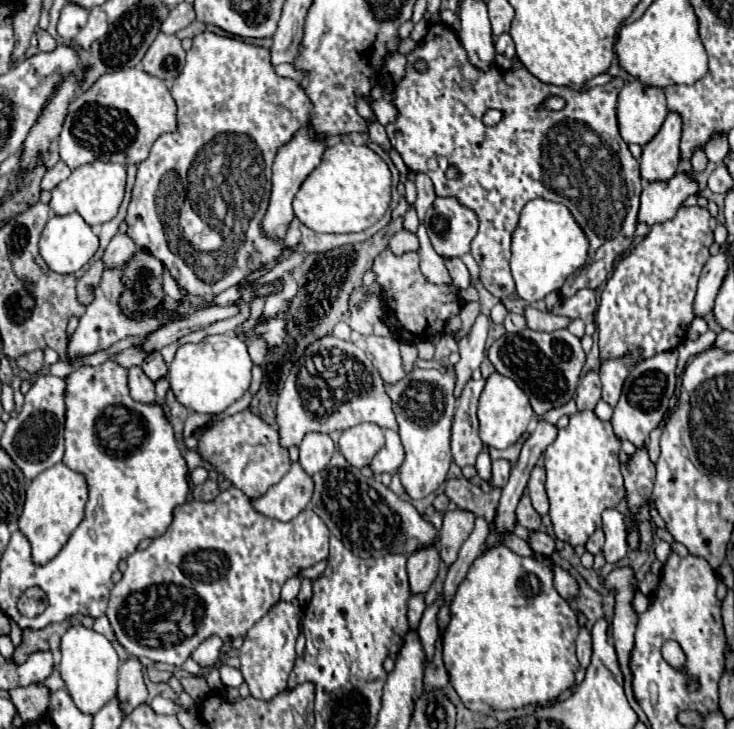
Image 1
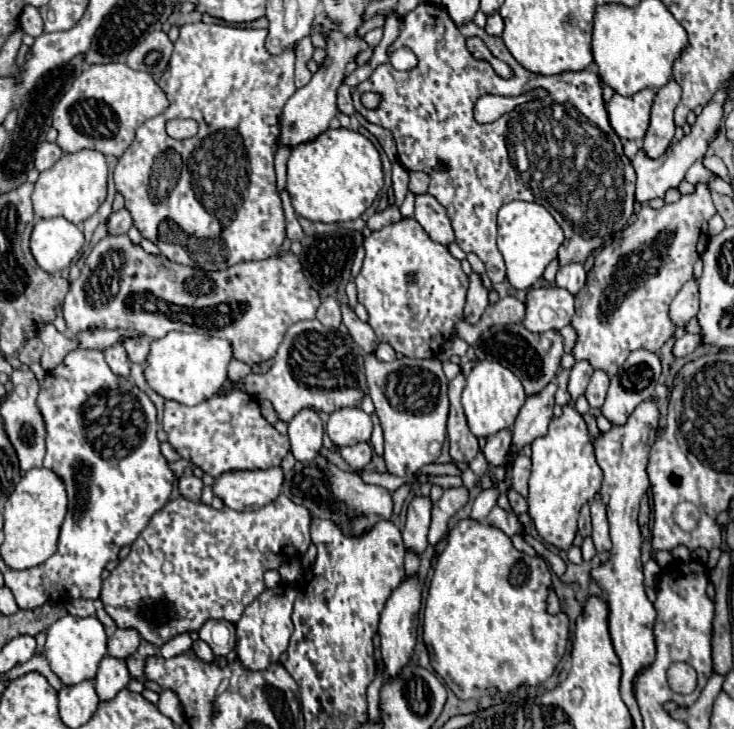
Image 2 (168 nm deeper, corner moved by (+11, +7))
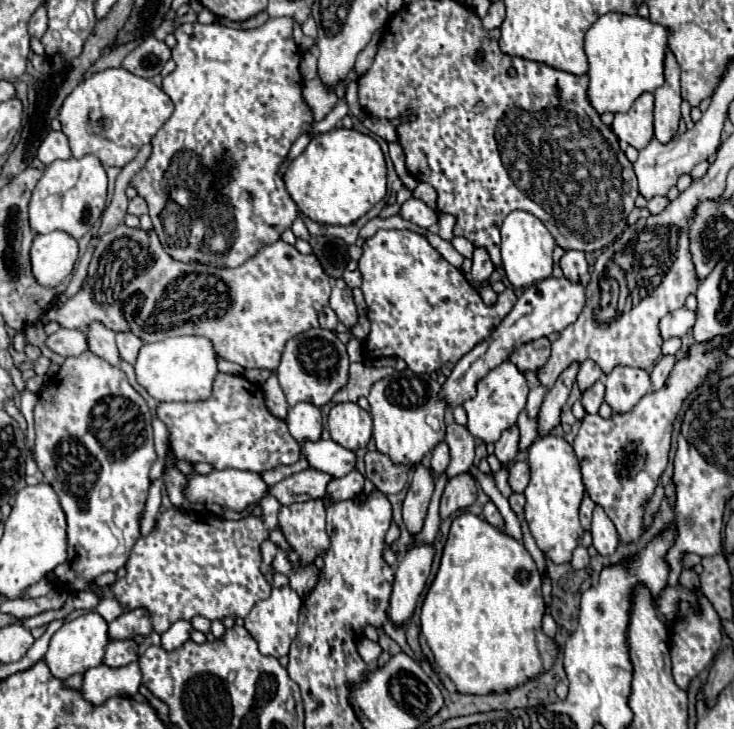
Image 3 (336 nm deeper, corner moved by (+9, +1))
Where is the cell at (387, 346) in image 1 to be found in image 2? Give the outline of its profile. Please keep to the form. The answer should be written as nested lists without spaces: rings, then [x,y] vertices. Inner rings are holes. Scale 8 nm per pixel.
[[[341,305],[341,313],[343,313],[343,325],[349,329],[349,335],[355,339],[355,343],[365,353],[373,353],[379,345],[373,329],[367,323],[363,323],[349,305]]]

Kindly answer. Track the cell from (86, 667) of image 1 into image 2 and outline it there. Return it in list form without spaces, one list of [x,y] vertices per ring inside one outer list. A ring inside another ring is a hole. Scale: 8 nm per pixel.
[[[65,615],[57,619],[47,629],[47,641],[45,641],[45,657],[49,661],[51,671],[65,683],[65,685],[77,685],[85,679],[93,679],[101,659],[107,655],[107,635],[105,627],[97,617],[73,617]]]

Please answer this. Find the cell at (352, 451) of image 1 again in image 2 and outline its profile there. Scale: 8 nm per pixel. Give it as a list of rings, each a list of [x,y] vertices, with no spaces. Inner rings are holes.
[[[341,407],[341,411],[333,411],[329,415],[329,423],[327,423],[327,435],[331,437],[331,441],[335,445],[357,445],[361,441],[369,441],[373,431],[373,423],[371,417],[361,409],[361,407]]]

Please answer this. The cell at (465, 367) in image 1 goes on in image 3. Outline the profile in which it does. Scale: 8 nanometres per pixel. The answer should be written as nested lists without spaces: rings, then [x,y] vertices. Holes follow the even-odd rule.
[[[475,249],[473,253],[473,269],[471,269],[471,281],[479,287],[483,285],[485,281],[489,281],[491,273],[495,271],[491,259],[487,257],[487,251],[485,249]]]

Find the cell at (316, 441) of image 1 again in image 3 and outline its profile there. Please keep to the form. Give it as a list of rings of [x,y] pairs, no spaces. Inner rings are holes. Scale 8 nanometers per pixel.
[[[299,403],[289,409],[287,425],[291,437],[299,443],[299,447],[305,445],[305,441],[319,441],[323,431],[321,411],[311,403]]]

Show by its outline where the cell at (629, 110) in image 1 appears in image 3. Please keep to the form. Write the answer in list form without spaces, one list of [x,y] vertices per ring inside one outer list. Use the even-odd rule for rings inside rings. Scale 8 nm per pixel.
[[[643,93],[627,113],[615,115],[611,127],[621,141],[643,149],[653,139],[653,95]]]

